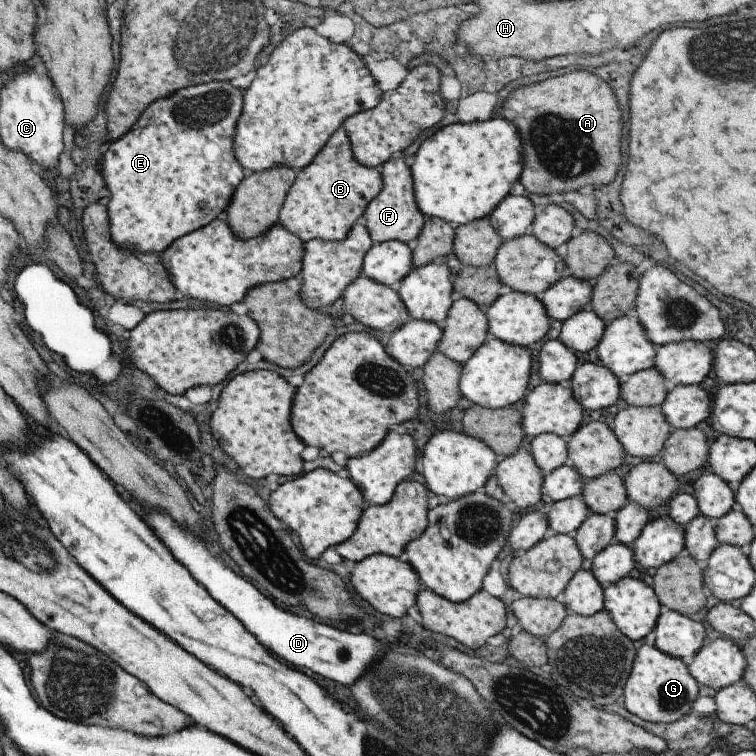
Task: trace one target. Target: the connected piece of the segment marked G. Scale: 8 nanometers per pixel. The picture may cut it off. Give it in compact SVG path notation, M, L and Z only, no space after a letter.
M640 643L632 672L627 680L623 702L634 716L654 723L670 724L694 712L692 704L698 698L700 684L682 660L664 654L655 645Z

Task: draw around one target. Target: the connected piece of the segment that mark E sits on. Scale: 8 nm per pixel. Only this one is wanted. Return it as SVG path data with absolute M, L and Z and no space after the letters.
M210 81L208 83L196 84L190 88L181 88L166 98L155 100L144 112L142 116L136 120L136 124L121 136L118 140L112 142L110 149L103 156L100 166L103 178L106 182L106 188L110 190L110 201L107 204L108 220L110 220L110 234L112 234L112 242L129 252L142 253L161 253L181 236L190 234L218 218L218 214L227 210L234 191L238 185L244 180L246 170L240 166L240 162L236 160L234 154L234 130L236 130L236 122L242 114L242 106L244 106L244 91L234 87L229 81Z

